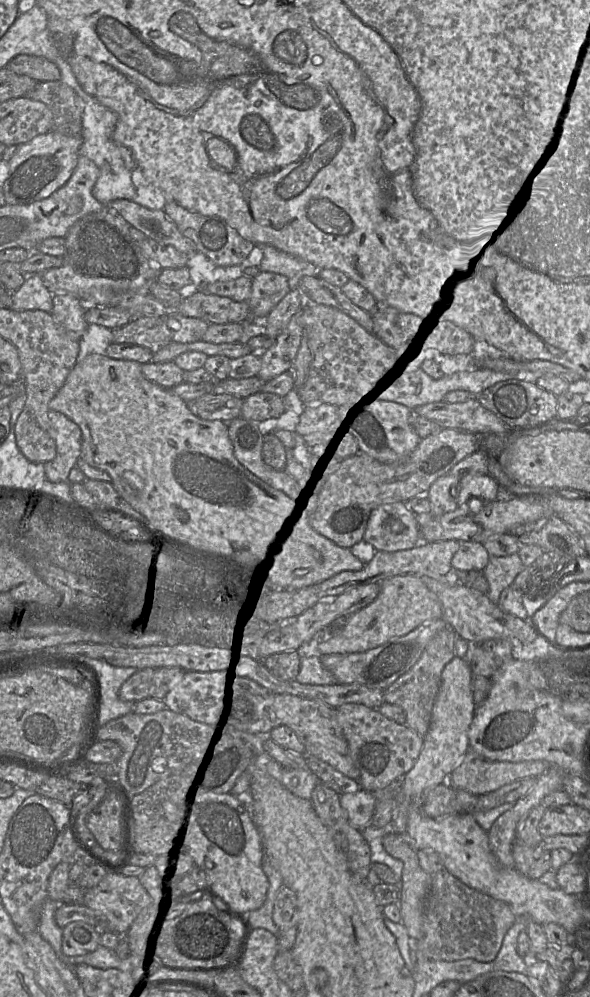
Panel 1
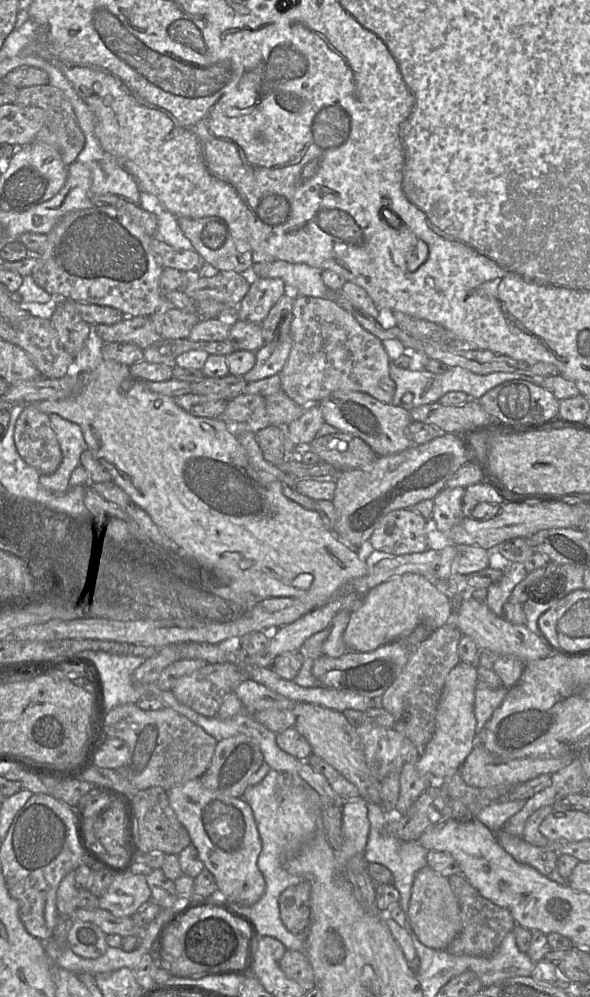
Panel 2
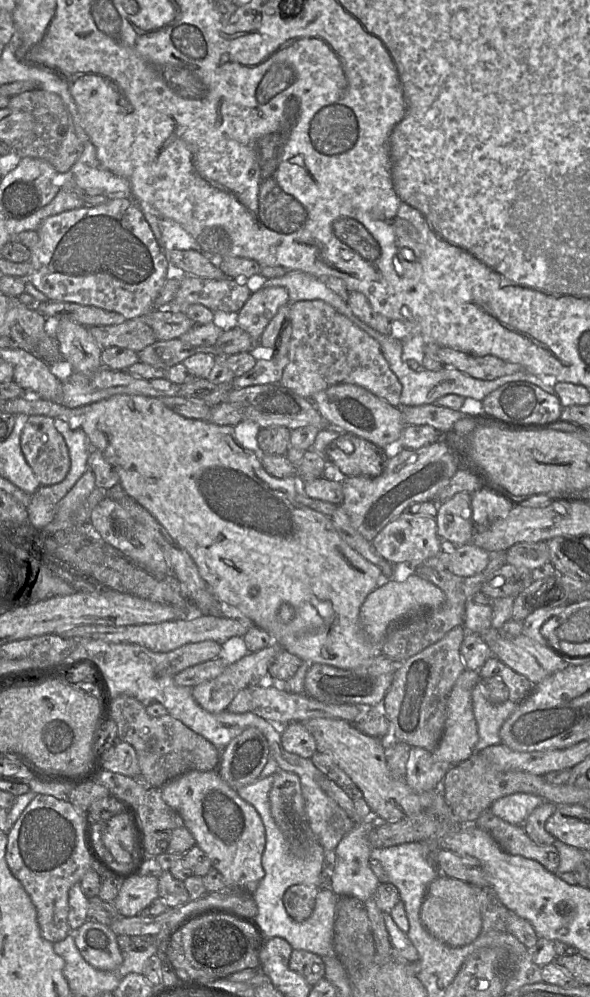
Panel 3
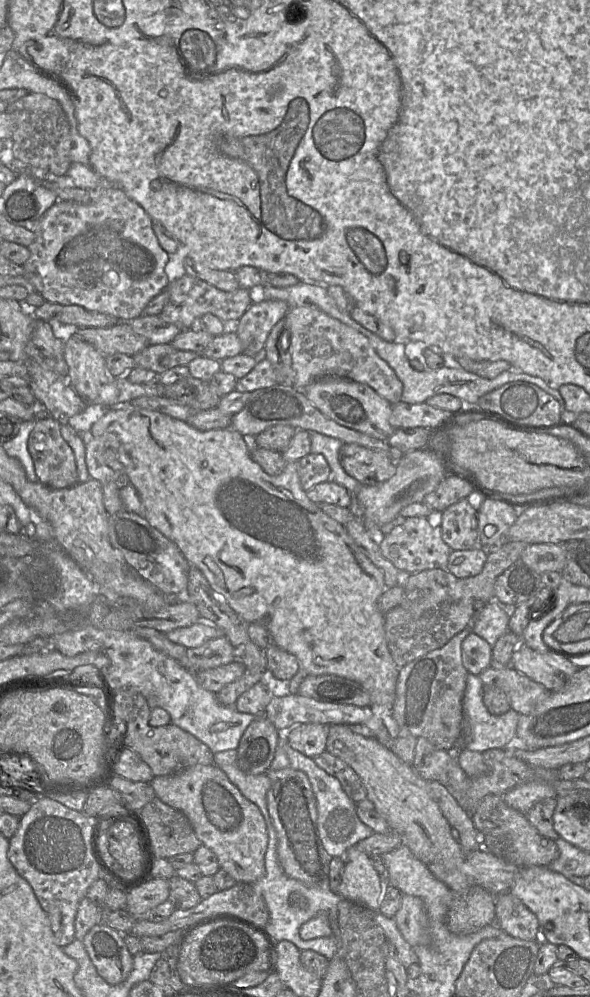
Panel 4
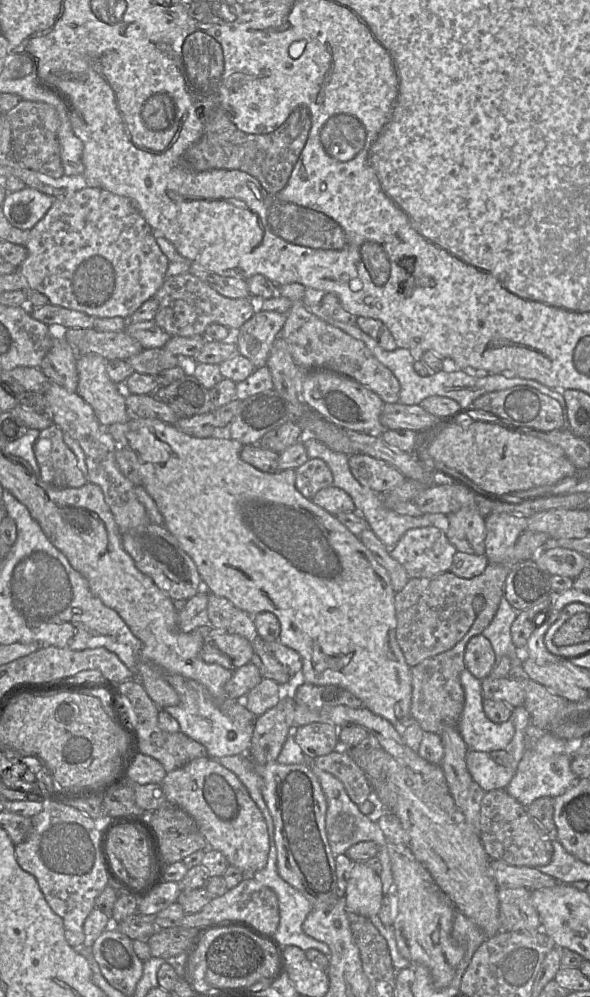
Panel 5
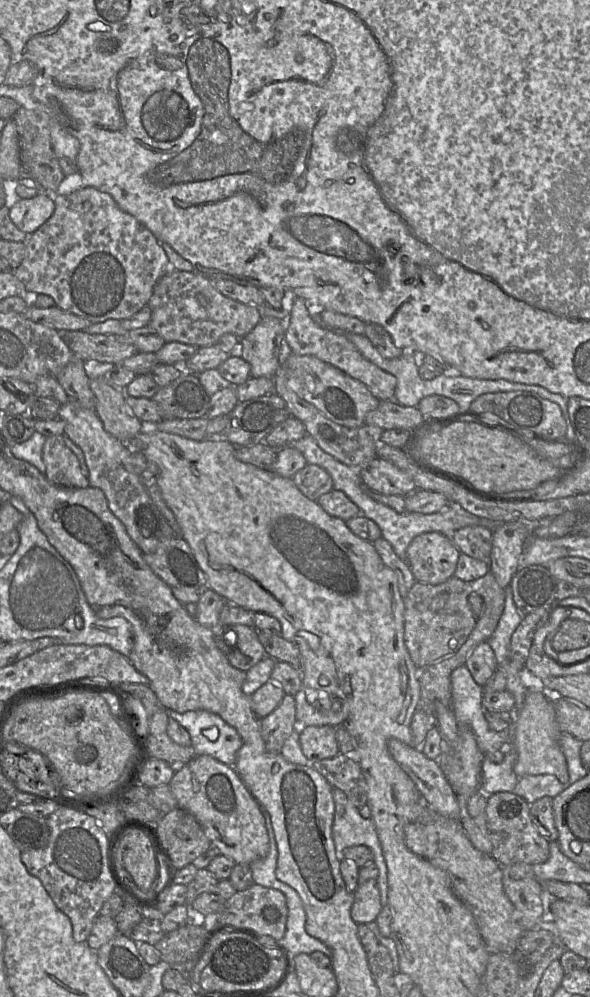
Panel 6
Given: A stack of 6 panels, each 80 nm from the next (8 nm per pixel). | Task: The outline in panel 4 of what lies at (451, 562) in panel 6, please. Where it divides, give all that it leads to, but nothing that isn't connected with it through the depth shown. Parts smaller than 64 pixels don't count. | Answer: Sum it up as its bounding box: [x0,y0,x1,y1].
[378,517,452,574]

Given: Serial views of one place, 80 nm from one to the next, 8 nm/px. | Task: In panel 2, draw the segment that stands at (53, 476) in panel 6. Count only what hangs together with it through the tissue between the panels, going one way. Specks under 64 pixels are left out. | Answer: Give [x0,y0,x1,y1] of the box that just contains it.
[14,403,62,475]

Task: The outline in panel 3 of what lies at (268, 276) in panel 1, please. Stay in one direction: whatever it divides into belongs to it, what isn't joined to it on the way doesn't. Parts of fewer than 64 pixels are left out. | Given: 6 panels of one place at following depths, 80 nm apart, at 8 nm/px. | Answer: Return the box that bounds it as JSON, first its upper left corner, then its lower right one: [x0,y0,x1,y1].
[236,287,290,344]

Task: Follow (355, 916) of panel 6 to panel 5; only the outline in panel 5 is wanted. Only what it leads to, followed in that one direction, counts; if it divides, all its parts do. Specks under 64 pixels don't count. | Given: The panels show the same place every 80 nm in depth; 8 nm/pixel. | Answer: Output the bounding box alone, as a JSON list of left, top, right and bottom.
[345,862,382,918]

